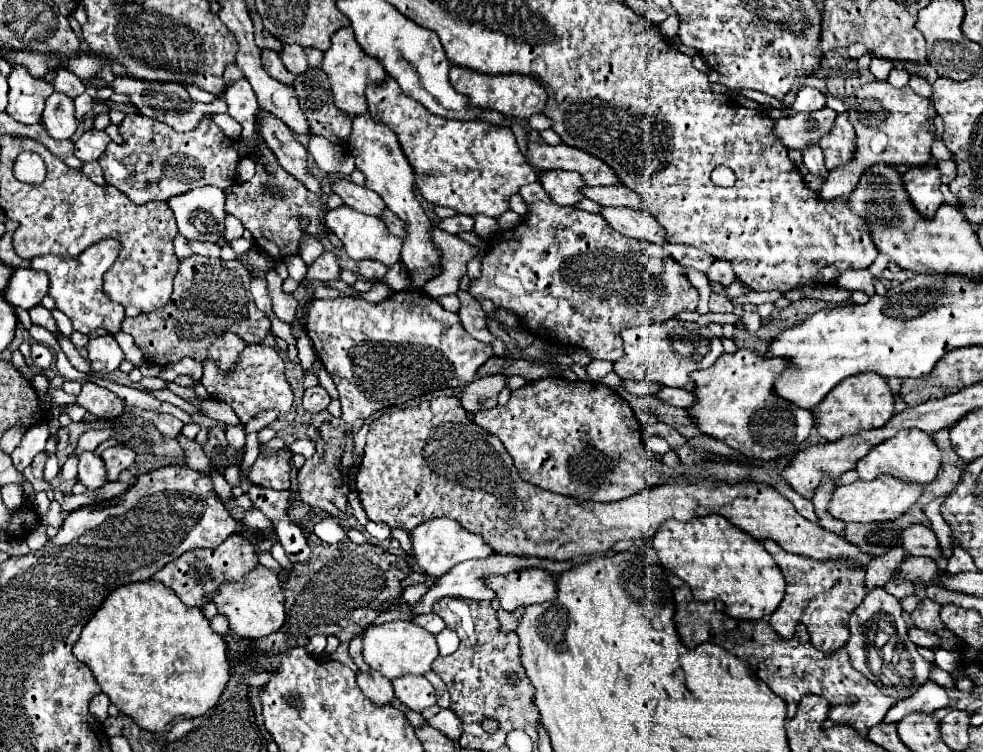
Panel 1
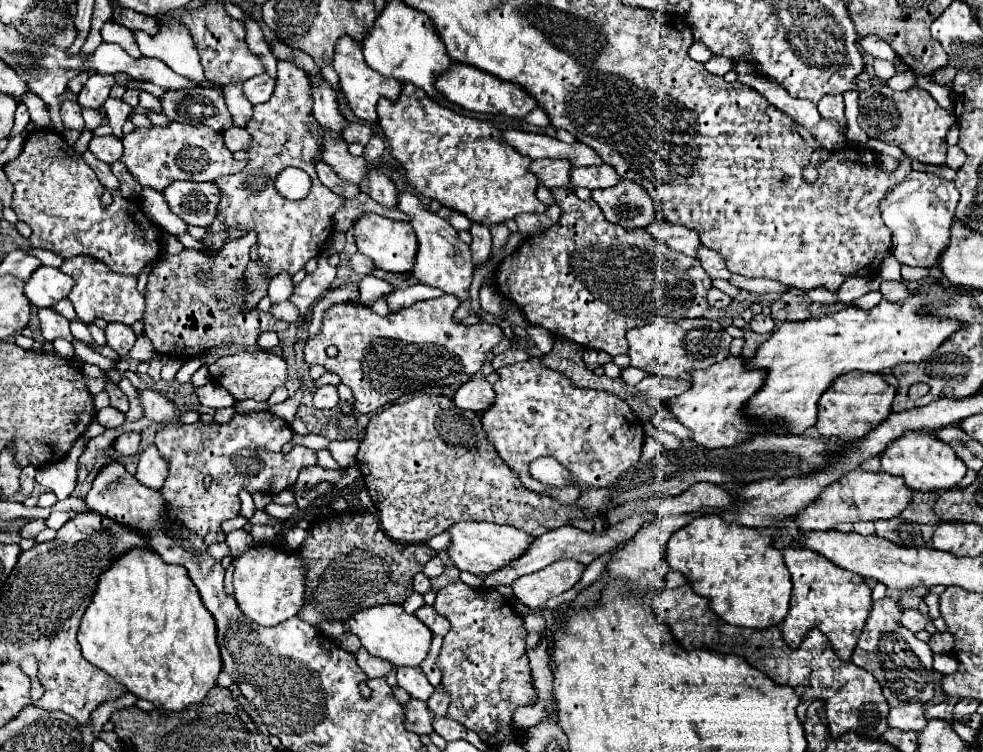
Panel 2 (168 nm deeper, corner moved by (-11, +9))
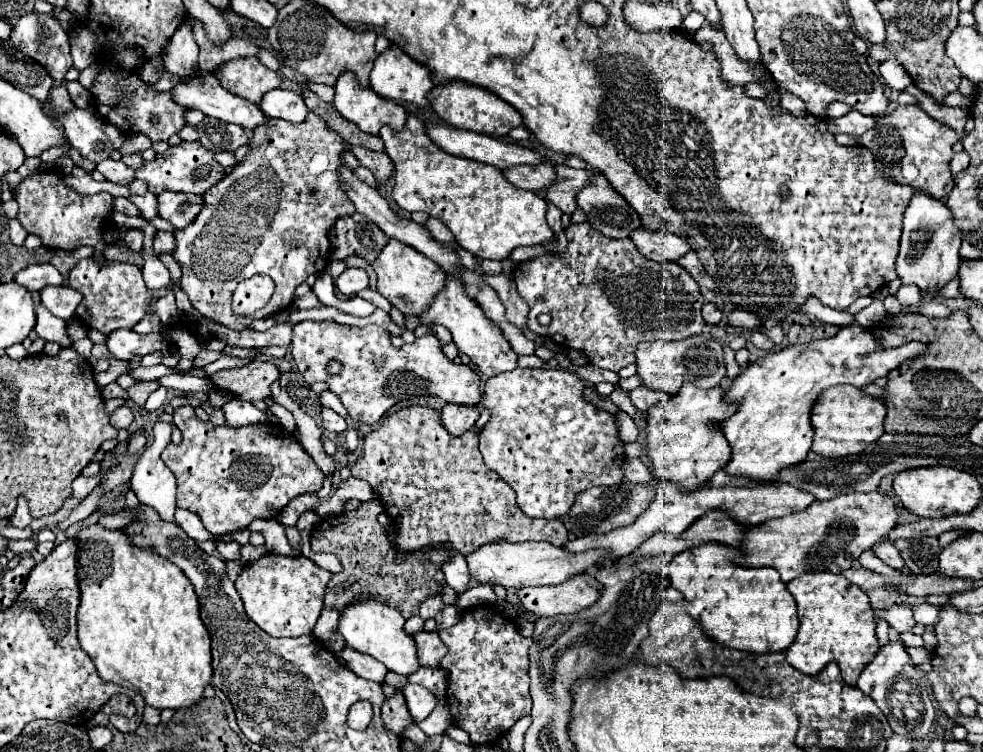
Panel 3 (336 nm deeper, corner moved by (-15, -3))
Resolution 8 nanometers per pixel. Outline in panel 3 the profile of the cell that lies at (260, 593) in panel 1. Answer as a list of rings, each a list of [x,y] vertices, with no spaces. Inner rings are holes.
[[[268,554],[262,560],[248,562],[234,586],[244,602],[246,614],[270,636],[304,636],[312,634],[316,620],[324,608],[324,590],[332,574],[312,560],[298,556]]]

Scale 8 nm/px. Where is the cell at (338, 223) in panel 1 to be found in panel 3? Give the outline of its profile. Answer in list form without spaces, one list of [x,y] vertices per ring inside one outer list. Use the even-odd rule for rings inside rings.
[[[390,240],[376,258],[376,264],[372,264],[376,276],[378,276],[378,292],[390,300],[394,308],[402,312],[402,316],[422,316],[428,312],[430,304],[434,302],[436,294],[444,290],[446,274],[444,270],[428,260],[424,254],[416,252],[408,244],[402,244],[398,240]]]

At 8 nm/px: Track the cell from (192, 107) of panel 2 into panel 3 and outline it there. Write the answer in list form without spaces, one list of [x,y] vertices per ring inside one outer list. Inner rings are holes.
[[[206,118],[202,124],[198,124],[200,142],[212,150],[212,152],[236,152],[242,144],[250,142],[250,136],[246,136],[246,130],[236,124],[224,124],[216,118]]]

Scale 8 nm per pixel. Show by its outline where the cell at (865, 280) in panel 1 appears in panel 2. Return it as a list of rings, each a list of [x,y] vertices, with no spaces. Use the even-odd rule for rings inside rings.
[[[882,280],[880,292],[884,294],[884,298],[896,300],[896,302],[904,302],[910,296],[908,288],[902,282],[896,282],[896,280]]]

